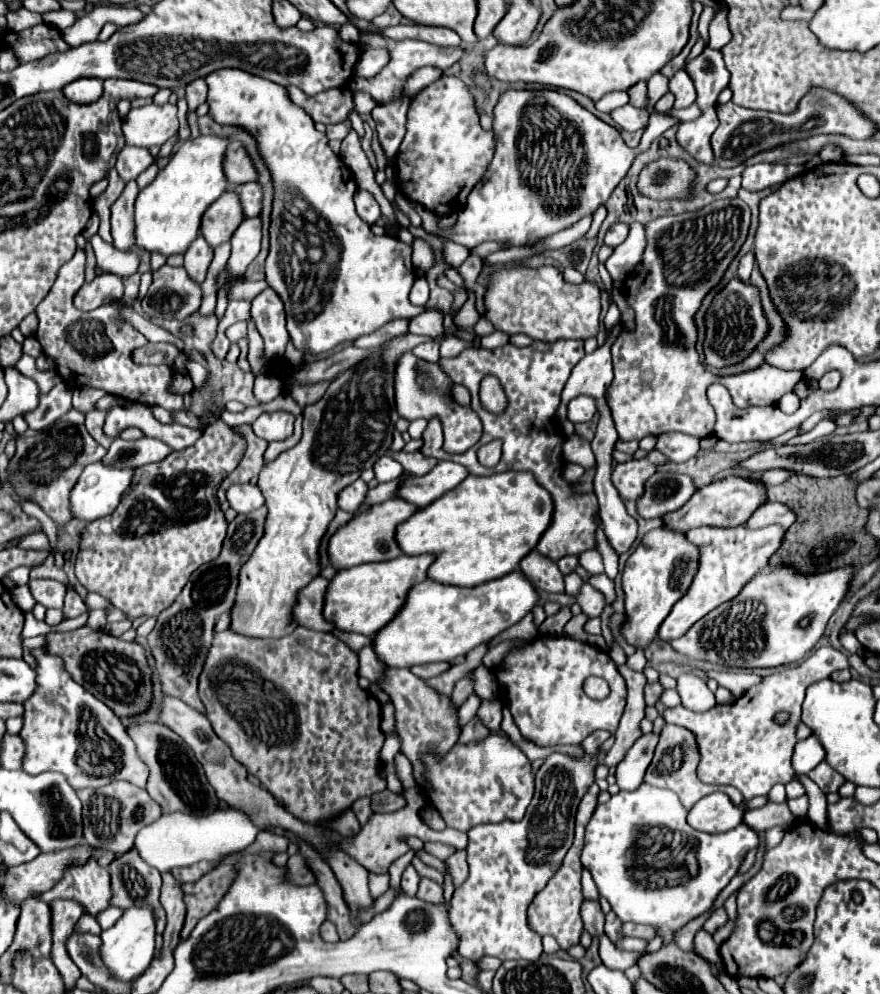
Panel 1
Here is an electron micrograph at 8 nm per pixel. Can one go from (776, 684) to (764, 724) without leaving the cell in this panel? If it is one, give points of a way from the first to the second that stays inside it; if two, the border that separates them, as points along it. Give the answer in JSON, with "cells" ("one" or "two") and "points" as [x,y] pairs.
{"cells":"one","points":[[768,695]]}

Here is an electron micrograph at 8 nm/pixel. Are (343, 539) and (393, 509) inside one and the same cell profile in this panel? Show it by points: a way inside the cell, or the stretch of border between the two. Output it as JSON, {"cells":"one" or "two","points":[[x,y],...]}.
{"cells":"one","points":[[371,527]]}

